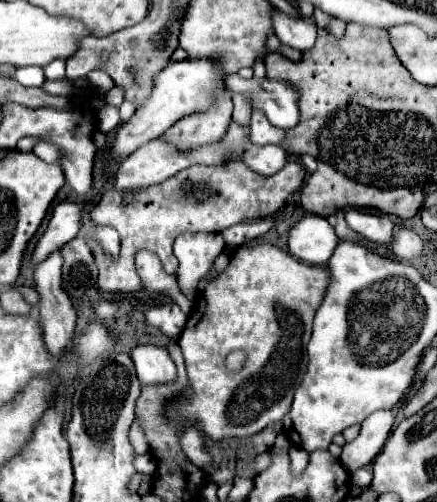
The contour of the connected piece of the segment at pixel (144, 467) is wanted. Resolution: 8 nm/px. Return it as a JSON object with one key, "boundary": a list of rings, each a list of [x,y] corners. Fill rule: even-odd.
{"boundary":[[[149,453],[145,455],[137,455],[133,459],[133,467],[139,471],[139,473],[145,473],[145,475],[153,475],[155,473],[155,461]]]}

